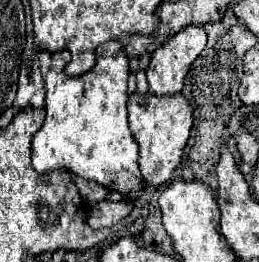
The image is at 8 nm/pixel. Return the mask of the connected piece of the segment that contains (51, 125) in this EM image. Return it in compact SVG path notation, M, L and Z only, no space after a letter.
M117 40L97 46L95 54L95 66L77 78L63 72L69 52L51 54L51 68L45 78L45 122L31 144L33 168L39 174L67 170L135 202L143 192L143 178L137 166L137 144L127 126L129 58Z

